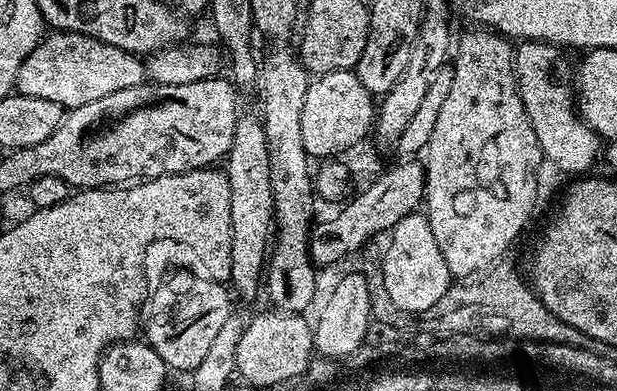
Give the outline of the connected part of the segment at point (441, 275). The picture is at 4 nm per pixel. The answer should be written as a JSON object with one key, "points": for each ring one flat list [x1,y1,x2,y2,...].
{"points":[[415,213,395,225,392,238,386,251,386,291,399,312,426,311,452,288,450,269,436,237,432,237,432,225,425,214]]}

